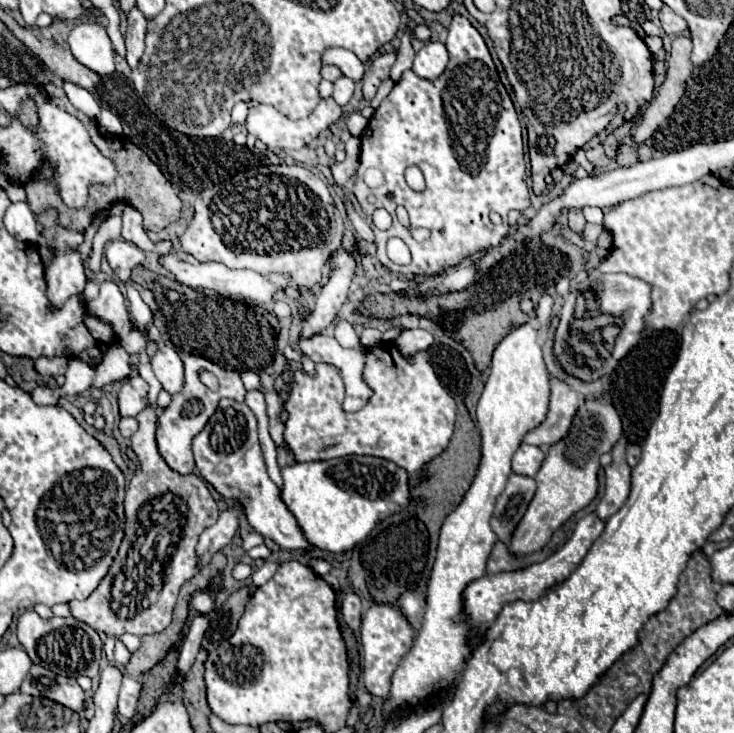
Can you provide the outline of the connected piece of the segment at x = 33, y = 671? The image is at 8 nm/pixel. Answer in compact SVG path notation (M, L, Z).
M32 664L20 690L30 696L44 696L54 702L60 702L62 706L74 712L80 712L84 708L84 690L74 678L58 676L38 664Z

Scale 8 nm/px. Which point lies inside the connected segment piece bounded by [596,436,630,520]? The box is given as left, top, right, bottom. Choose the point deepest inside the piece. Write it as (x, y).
(617, 473)

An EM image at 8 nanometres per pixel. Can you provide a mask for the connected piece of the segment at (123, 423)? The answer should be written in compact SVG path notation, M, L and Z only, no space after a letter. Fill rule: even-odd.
M120 418L118 428L120 428L120 434L122 434L124 438L130 438L130 436L136 432L138 422L136 422L136 418Z

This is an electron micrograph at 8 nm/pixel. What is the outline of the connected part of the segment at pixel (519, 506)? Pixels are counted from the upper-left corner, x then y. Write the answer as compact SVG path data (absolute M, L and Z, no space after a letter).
M514 472L510 474L504 492L498 496L496 510L490 520L492 530L496 532L500 542L504 544L510 542L510 536L516 524L520 522L520 518L524 516L534 492L536 492L534 478L528 478L524 474L514 474Z

